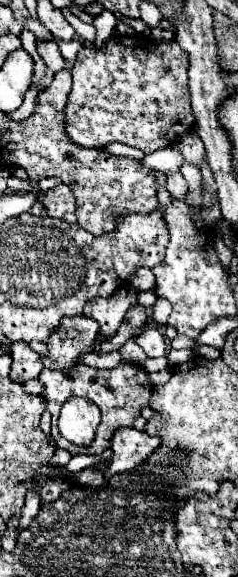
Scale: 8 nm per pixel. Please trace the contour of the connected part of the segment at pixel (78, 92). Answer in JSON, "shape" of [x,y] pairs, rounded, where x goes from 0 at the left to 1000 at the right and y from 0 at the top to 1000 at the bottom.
{"shape":[[[466,64],[441,85],[349,78],[324,92],[307,154],[273,185],[273,224],[340,255],[441,255],[500,244],[601,265],[727,251],[761,231],[811,224],[786,147],[794,102],[735,71],[668,75],[634,64]]]}

